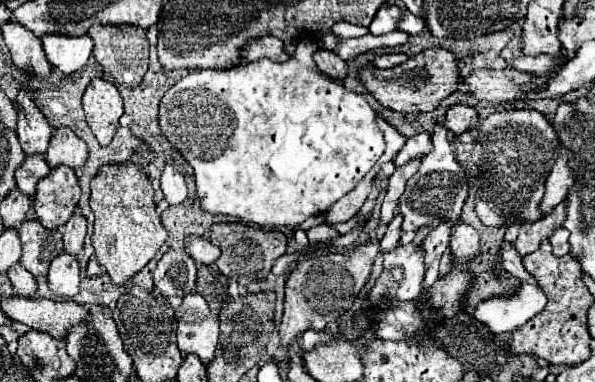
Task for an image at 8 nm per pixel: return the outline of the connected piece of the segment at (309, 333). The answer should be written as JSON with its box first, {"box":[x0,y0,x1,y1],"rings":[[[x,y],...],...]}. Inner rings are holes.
{"box":[300,330,334,350],"rings":[[[306,330],[300,338],[300,344],[302,344],[302,350],[312,350],[316,344],[328,344],[332,340],[334,334],[328,334],[328,332],[316,332],[316,330]]]}

